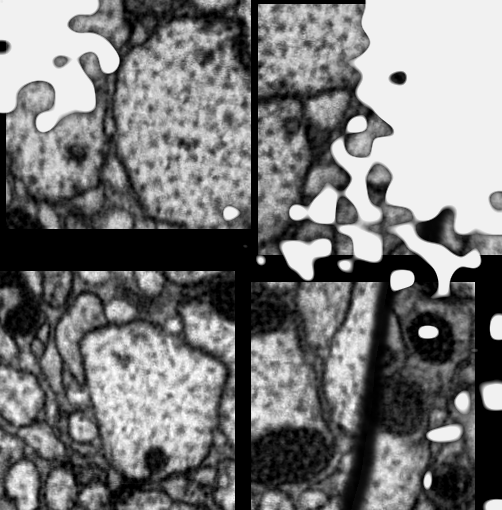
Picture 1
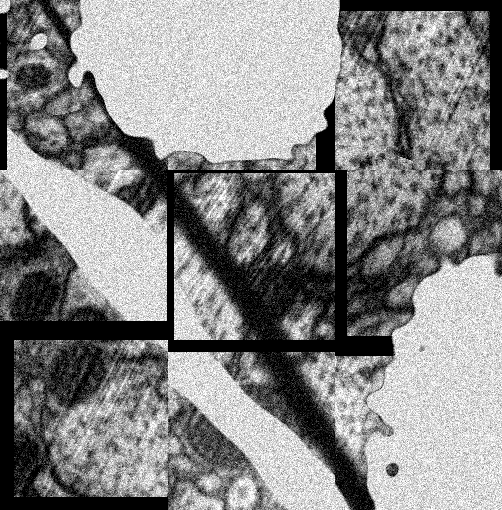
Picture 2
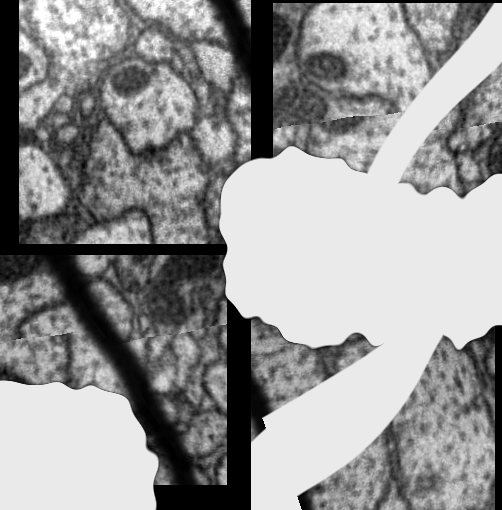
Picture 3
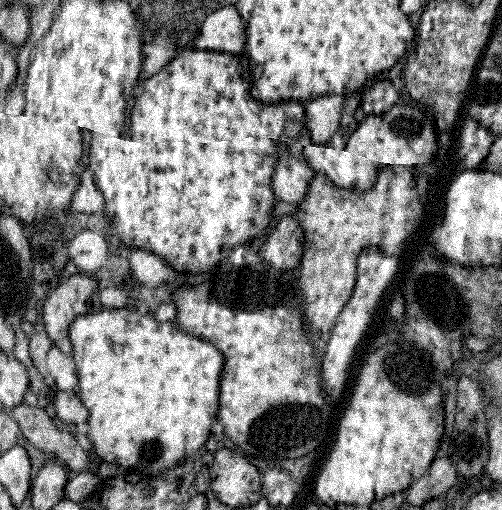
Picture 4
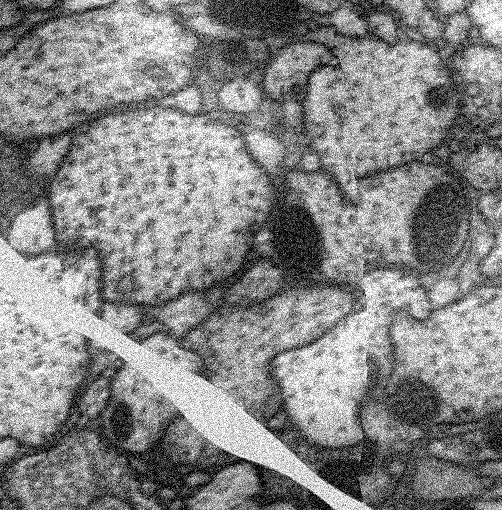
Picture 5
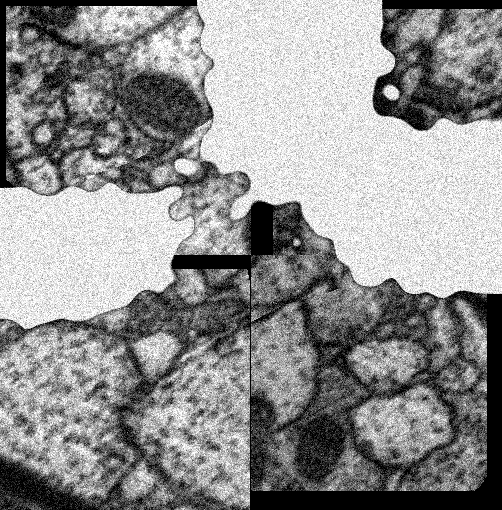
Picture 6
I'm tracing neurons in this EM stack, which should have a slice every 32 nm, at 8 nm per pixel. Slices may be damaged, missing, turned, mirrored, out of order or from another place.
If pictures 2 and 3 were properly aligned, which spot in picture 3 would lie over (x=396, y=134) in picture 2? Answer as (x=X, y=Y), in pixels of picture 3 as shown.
(x=385, y=455)

